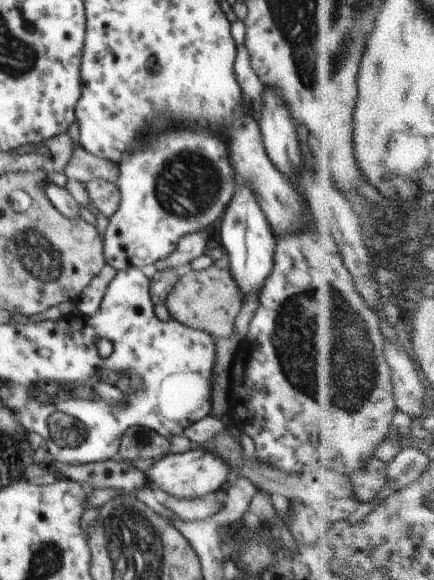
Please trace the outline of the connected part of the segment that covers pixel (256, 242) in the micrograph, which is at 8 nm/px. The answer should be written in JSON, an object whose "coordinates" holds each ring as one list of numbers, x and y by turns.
{"coordinates":[[244,186,240,192,238,188,234,191,230,208,224,214,222,220,222,228,220,228,220,240,222,240,222,248,228,252,229,270,233,279,238,280,238,286,242,286,241,291,246,296,252,293,254,286,262,286,266,276,272,270,274,260,274,238,272,230,268,226,268,220,264,216,264,212,260,210,260,206,256,204,254,194]]}

